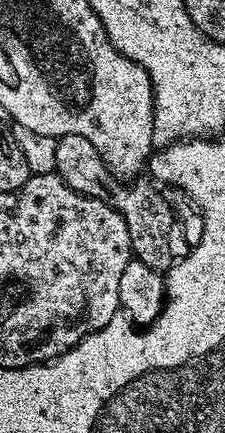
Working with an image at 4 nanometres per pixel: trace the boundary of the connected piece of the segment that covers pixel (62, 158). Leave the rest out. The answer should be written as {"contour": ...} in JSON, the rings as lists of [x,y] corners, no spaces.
{"contour":[[[70,134],[57,139],[54,162],[56,175],[62,178],[62,182],[66,182],[66,186],[70,186],[70,190],[106,202],[106,206],[122,214],[126,222],[126,230],[130,230],[132,254],[135,259],[146,262],[146,266],[150,266],[159,273],[172,267],[174,263],[172,208],[155,183],[152,183],[153,185],[136,184],[140,182],[125,182],[113,176],[112,171],[105,166],[104,159],[98,154],[98,150],[94,150],[94,146],[90,146],[90,142],[86,142],[86,138],[78,134]]]}

